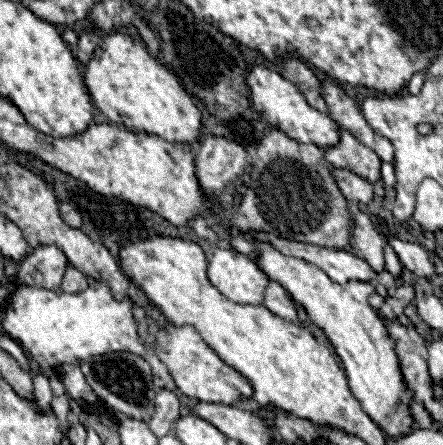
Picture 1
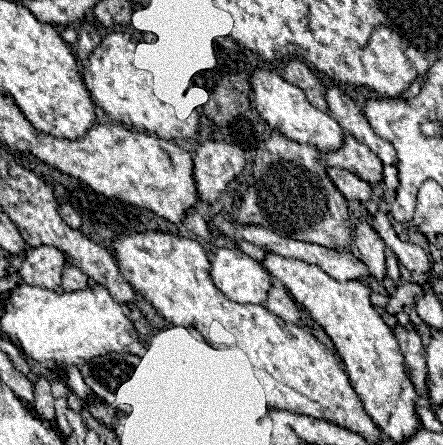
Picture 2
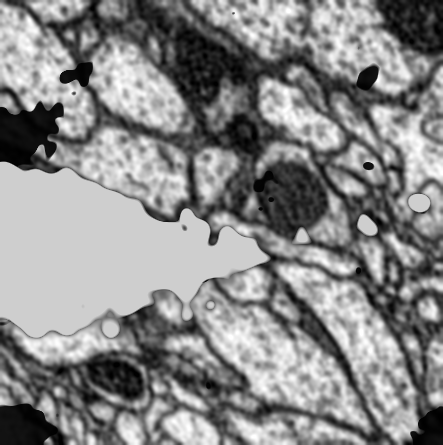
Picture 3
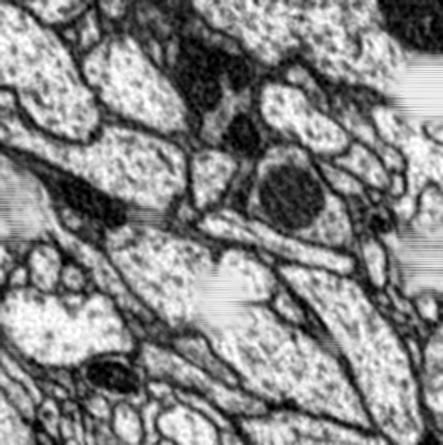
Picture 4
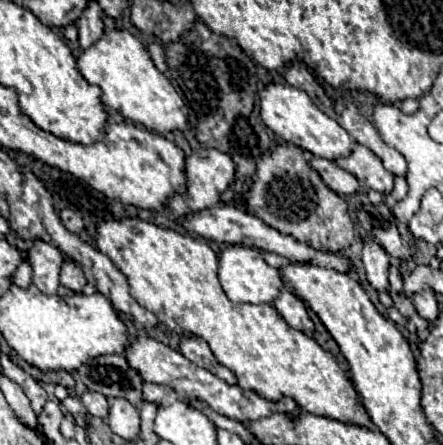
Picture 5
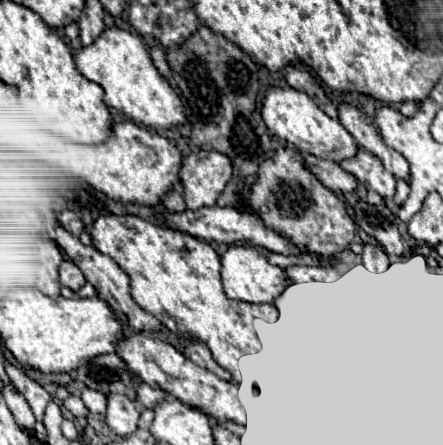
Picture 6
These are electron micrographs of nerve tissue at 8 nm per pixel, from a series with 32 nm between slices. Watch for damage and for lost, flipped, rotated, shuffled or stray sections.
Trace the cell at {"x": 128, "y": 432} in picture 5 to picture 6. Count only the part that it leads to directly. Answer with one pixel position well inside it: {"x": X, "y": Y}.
{"x": 122, "y": 418}

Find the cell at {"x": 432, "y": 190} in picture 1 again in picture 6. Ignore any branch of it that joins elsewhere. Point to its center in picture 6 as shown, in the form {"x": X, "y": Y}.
{"x": 433, "y": 225}

